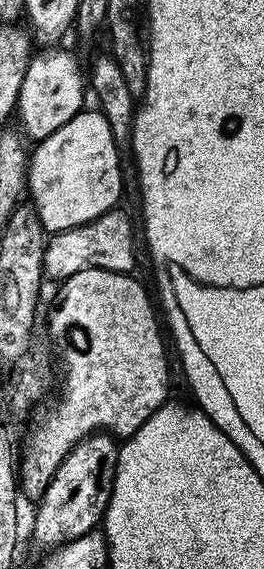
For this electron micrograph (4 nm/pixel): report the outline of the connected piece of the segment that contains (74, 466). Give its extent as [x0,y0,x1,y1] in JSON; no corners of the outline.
[33,432,119,551]

